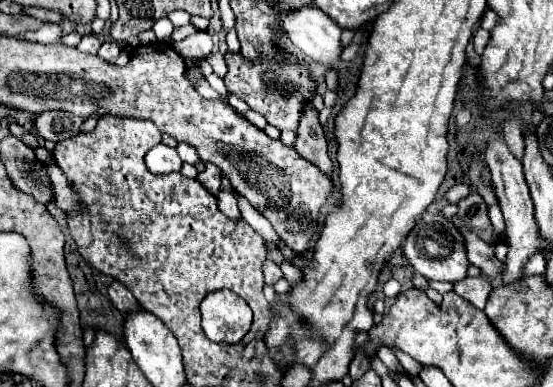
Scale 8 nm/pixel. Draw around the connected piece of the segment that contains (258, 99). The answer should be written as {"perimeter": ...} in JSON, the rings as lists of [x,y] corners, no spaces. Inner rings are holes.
{"perimeter":[[[277,49],[277,55],[273,55],[273,59],[257,59],[257,63],[249,63],[249,59],[245,59],[243,55],[227,51],[225,61],[227,75],[223,79],[229,93],[243,99],[253,111],[261,113],[267,123],[277,127],[279,131],[295,129],[299,125],[305,103],[309,103],[317,95],[317,83],[313,81],[309,63],[291,51]]]}

